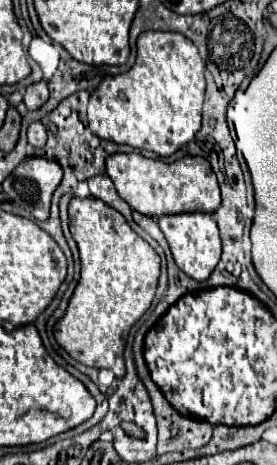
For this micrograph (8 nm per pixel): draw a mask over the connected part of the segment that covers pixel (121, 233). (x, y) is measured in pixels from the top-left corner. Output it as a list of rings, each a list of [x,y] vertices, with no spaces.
[[[75,197],[69,205],[69,227],[71,235],[77,241],[81,253],[81,279],[69,301],[69,307],[61,321],[55,325],[55,341],[79,363],[95,369],[111,369],[115,377],[125,375],[123,349],[131,327],[141,319],[141,315],[151,307],[155,297],[157,281],[161,275],[161,259],[125,221],[125,217],[113,207],[105,205],[101,199]]]

